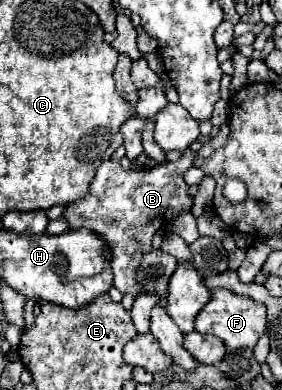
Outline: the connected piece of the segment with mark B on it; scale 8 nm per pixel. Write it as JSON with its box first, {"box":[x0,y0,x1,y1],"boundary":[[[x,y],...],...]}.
{"box":[64,148,196,298],"boundary":[[[186,148],[180,160],[162,162],[152,170],[122,170],[120,162],[108,160],[98,168],[96,178],[92,180],[92,192],[66,206],[64,218],[70,222],[72,230],[88,228],[110,244],[114,286],[122,294],[132,294],[134,298],[140,294],[136,270],[140,258],[152,250],[152,236],[180,212],[192,208],[192,198],[188,196],[188,186],[182,176],[192,166],[194,158],[196,154]]]}

